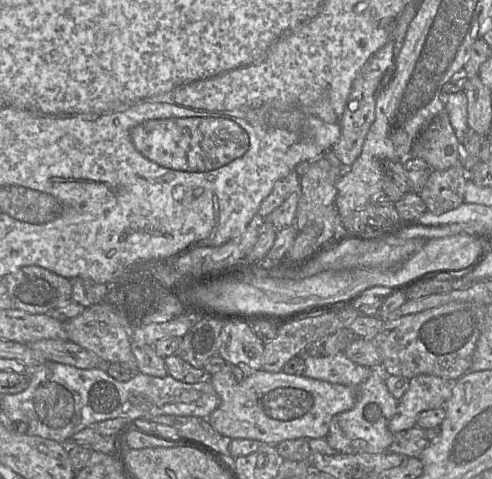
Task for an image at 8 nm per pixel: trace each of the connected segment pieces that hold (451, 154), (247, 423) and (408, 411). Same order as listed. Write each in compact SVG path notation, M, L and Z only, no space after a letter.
M443 110L420 133L409 157L423 159L433 171L443 171L461 163L461 144Z
M226 364L219 372L209 376L209 381L220 399L218 407L207 417L209 424L218 433L231 439L253 439L274 446L298 438L325 439L332 418L351 410L357 401L357 388L312 379L304 375L286 374L283 371L246 370L244 367Z
M417 375L409 379L409 387L398 400L396 413L388 424L392 434L416 426L418 416L427 410L445 407L451 397L452 383L438 376Z

